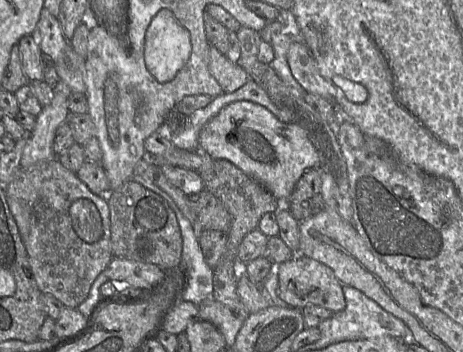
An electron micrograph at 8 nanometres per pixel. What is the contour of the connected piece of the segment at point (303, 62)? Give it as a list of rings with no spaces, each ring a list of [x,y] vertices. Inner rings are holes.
[[[305,42],[292,43],[287,60],[294,78],[306,92],[335,102],[336,89],[320,74],[312,52]]]

